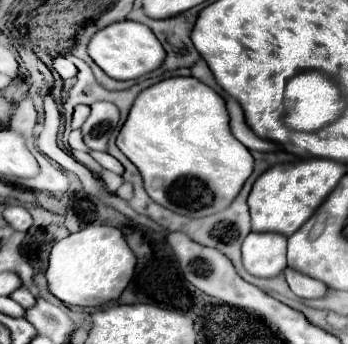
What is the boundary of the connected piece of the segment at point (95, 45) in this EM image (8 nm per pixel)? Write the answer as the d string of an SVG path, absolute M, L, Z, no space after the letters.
M119 21L97 31L91 37L89 55L109 77L123 81L123 79L137 79L145 73L155 71L165 59L165 49L159 45L159 39L151 33L151 29L147 29L147 25L133 21Z

